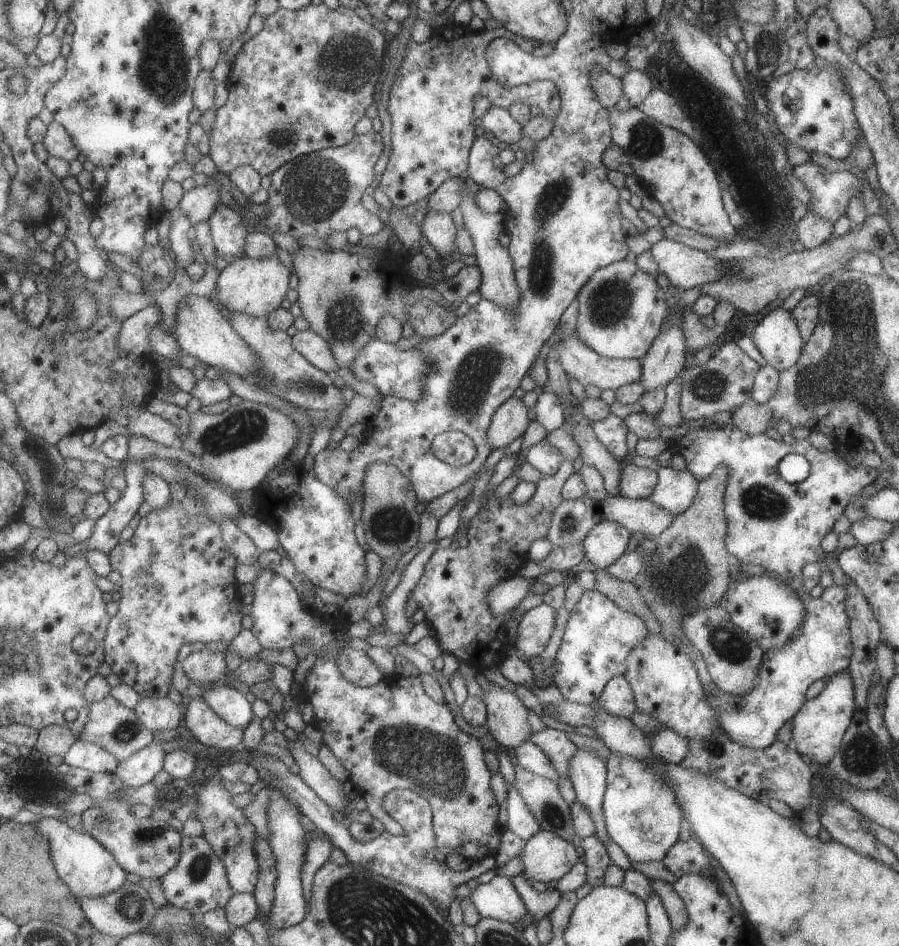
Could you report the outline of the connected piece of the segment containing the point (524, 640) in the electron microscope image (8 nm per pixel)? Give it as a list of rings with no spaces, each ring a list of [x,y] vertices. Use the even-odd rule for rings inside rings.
[[[541,603],[527,611],[519,623],[516,646],[526,657],[541,656],[550,645],[558,621],[558,610]]]

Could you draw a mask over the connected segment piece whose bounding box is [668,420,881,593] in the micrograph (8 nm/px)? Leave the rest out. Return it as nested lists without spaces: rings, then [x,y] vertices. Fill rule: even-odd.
[[[731,420],[722,427],[713,430],[697,429],[688,434],[677,436],[670,442],[668,449],[677,456],[681,456],[685,461],[685,469],[697,482],[711,475],[711,472],[719,466],[727,466],[727,482],[723,488],[723,514],[725,518],[725,550],[731,560],[737,562],[751,563],[759,565],[767,572],[779,574],[779,578],[786,582],[792,591],[797,593],[803,588],[801,570],[808,563],[821,563],[823,560],[823,550],[821,540],[823,536],[832,532],[835,520],[843,515],[843,509],[851,498],[859,490],[874,482],[878,477],[879,468],[870,468],[855,462],[855,466],[849,466],[839,456],[836,450],[831,452],[821,452],[813,448],[808,440],[798,440],[793,444],[777,442],[765,433],[749,436],[735,428]],[[797,453],[805,458],[810,466],[808,476],[797,484],[785,482],[777,473],[777,462],[787,456],[787,454]]]

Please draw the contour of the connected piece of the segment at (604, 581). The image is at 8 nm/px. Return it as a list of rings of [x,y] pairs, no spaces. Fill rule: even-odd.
[[[599,568],[595,570],[594,575],[597,591],[610,598],[616,606],[639,617],[649,635],[661,636],[659,621],[656,621],[655,615],[648,609],[634,582],[614,579],[604,569]]]

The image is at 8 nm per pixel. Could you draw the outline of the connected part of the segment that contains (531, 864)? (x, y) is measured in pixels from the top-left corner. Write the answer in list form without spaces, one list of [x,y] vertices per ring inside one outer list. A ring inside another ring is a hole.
[[[541,831],[537,836],[528,840],[521,852],[521,862],[524,869],[521,874],[527,879],[534,881],[551,882],[551,880],[559,880],[569,874],[577,864],[577,852],[575,844],[569,842],[558,834]]]

